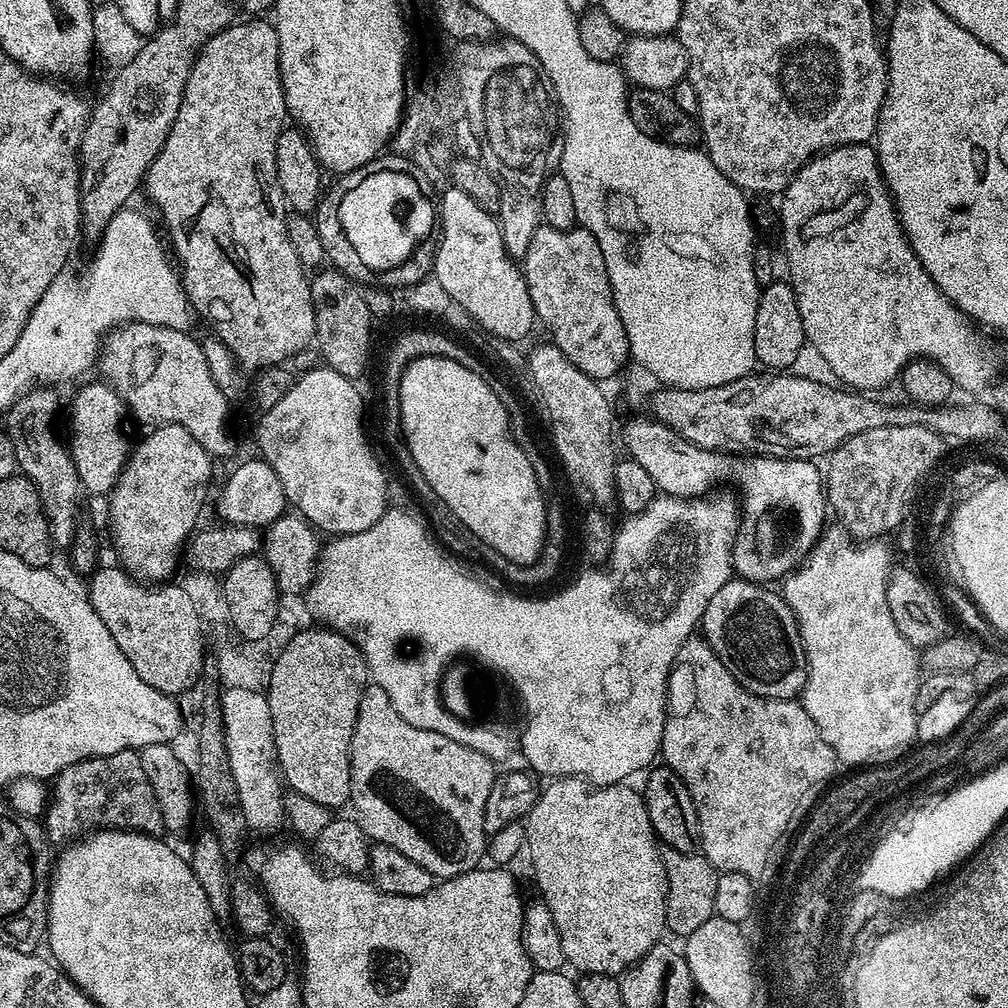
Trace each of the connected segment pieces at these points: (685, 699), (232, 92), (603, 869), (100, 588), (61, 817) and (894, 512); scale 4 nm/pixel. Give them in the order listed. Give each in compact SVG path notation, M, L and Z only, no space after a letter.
M696 634L686 642L682 642L682 650L678 650L678 658L674 658L668 675L668 702L664 705L664 733L660 743L660 756L663 763L672 768L674 774L678 774L678 778L682 778L686 790L690 790L694 810L698 814L700 823L700 848L703 856L716 867L717 872L746 874L746 878L750 878L750 882L757 886L770 883L775 879L798 829L816 807L817 801L824 796L826 788L823 787L823 784L827 785L832 780L831 764L836 758L834 750L828 745L826 738L822 738L814 718L810 718L810 714L804 709L803 703L799 699L775 700L765 696L755 696L753 692L742 687L734 678L734 674L730 674L730 670L720 661L718 654L714 654L714 650L708 643Z
M244 18L239 22L233 22L228 25L227 28L222 29L218 34L214 34L210 37L205 44L200 47L199 52L196 53L196 61L192 63L192 69L190 70L190 78L186 82L186 90L184 91L184 97L182 98L182 106L178 110L178 118L174 118L174 126L170 126L170 134L166 138L166 142L162 146L162 150L158 154L158 158L154 158L154 162L148 167L148 174L144 178L143 187L148 188L148 196L152 199L154 207L160 211L160 220L164 223L164 228L168 231L168 236L172 239L172 248L176 251L176 256L180 259L180 266L178 262L178 272L182 277L182 283L184 285L184 292L188 295L188 301L192 303L192 311L197 317L200 316L213 328L215 339L220 340L229 350L232 352L232 357L235 358L237 365L241 369L254 368L253 370L261 370L269 368L272 365L283 365L287 356L296 356L303 350L307 344L313 343L316 335L316 323L314 322L314 302L312 301L312 295L310 294L310 276L309 273L302 266L302 262L298 258L298 254L294 254L294 246L290 242L290 234L288 233L288 217L289 213L286 211L286 205L284 202L284 195L282 190L278 186L278 174L276 173L276 143L278 142L278 134L283 132L286 127L286 121L289 119L288 107L286 106L286 98L284 97L284 91L282 90L282 82L280 81L280 51L278 50L278 34L276 33L275 23L264 21L264 18Z
M561 776L547 781L548 784L539 789L534 806L526 817L526 856L532 859L532 872L536 875L536 886L540 890L542 903L548 907L550 914L554 914L554 924L558 926L558 934L562 934L562 950L565 961L573 964L580 974L606 974L619 977L628 971L633 964L645 956L655 944L661 943L665 935L666 925L666 870L660 857L661 845L656 839L656 831L652 828L650 814L644 805L644 797L639 791L628 788L623 784L595 785L588 783L583 776Z
M100 566L92 572L92 585L86 588L88 599L106 630L114 634L118 650L122 650L122 654L130 658L130 666L138 670L138 678L162 694L182 697L197 682L206 653L205 629L189 595L179 583L149 586L129 576L123 567L115 567Z
M136 750L86 758L66 766L50 784L48 806L42 817L44 831L53 845L67 846L97 830L122 828L156 834L163 829L162 811L154 786L142 768Z
M886 426L862 431L829 453L824 468L826 502L834 502L846 524L862 536L896 524L914 484L944 449L943 436L924 426Z

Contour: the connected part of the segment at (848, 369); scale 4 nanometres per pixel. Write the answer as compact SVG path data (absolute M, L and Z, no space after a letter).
M871 143L847 144L841 148L830 148L818 156L812 157L793 178L788 187L784 189L780 200L780 232L784 235L784 260L788 263L787 279L790 281L793 294L797 298L798 311L802 316L802 326L807 336L807 343L816 347L816 352L828 363L828 368L837 376L841 385L852 390L872 390L868 388L880 388L897 379L904 367L911 360L927 358L934 360L946 374L950 374L953 385L957 389L976 394L979 388L987 389L1001 375L1000 352L983 336L985 333L973 321L969 320L960 309L955 308L942 294L930 274L918 262L910 242L904 236L904 228L900 224L900 217L896 215L896 205L892 203L892 195L880 172L880 160L876 156L876 149Z

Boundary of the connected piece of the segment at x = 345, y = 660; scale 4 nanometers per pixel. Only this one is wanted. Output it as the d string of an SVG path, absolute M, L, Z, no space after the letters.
M327 626L301 627L273 663L266 689L270 718L274 726L276 763L283 783L295 795L310 798L318 806L337 810L349 803L350 742L354 738L354 722L358 722L358 706L364 689L370 683L368 664L360 648L351 640Z

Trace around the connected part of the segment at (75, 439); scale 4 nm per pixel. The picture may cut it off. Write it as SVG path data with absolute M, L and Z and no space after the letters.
M107 382L84 384L72 400L72 413L68 416L66 443L72 449L74 466L83 491L111 493L122 474L130 455L130 443L124 433L126 405L113 386Z

